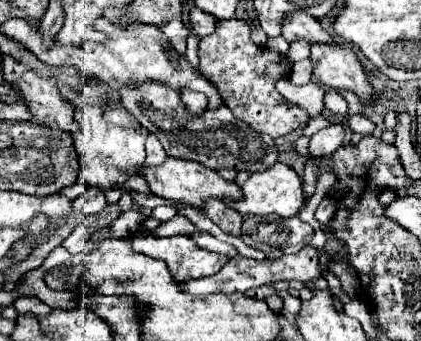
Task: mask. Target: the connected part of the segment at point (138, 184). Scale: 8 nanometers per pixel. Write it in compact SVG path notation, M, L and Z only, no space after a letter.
M137 174L136 176L130 178L130 179L135 179L135 180L128 179L125 182L123 182L122 184L115 184L114 188L117 189L120 187L124 187L124 188L133 189L133 190L143 193L145 195L152 195L151 190L149 190L148 184L141 177L142 177L141 175Z

